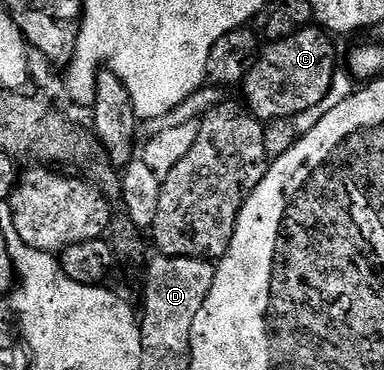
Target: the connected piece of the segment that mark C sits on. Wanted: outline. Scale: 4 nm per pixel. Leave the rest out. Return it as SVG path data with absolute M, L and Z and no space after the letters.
M305 27L280 41L265 44L254 67L242 82L243 104L259 121L271 123L279 117L291 119L325 98L330 83L338 72L333 38L323 28Z

